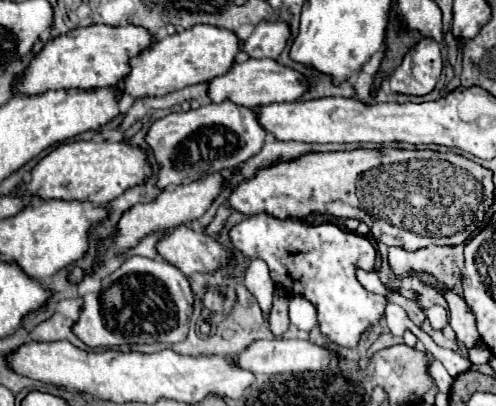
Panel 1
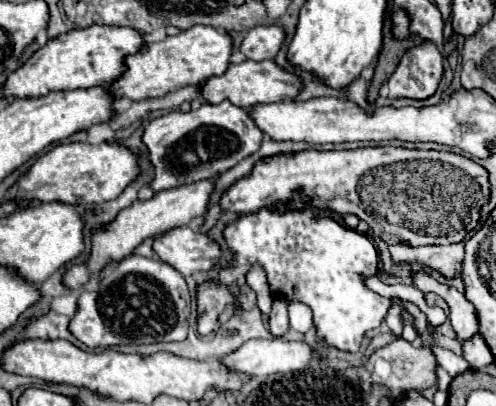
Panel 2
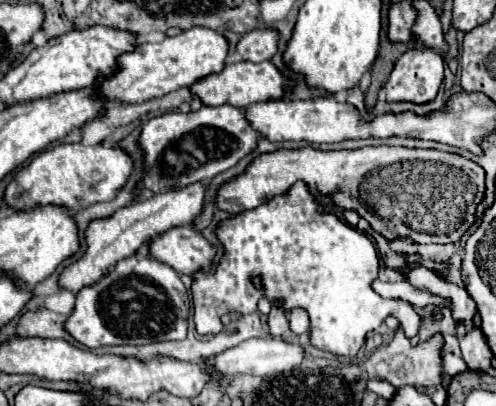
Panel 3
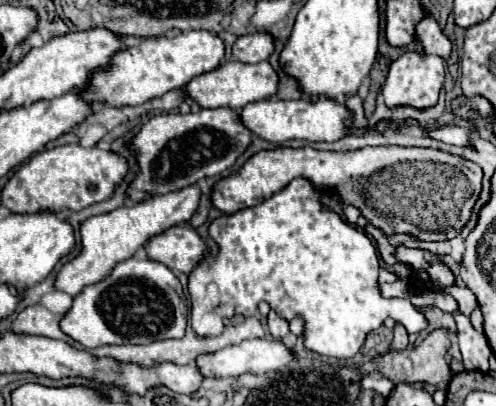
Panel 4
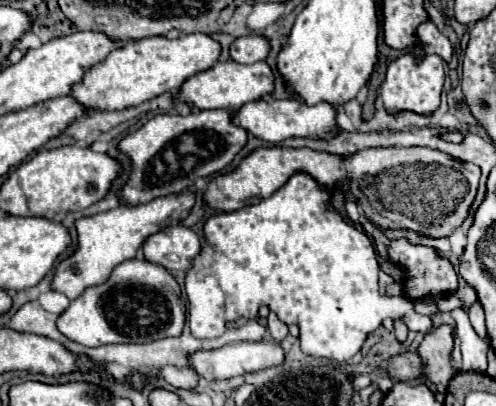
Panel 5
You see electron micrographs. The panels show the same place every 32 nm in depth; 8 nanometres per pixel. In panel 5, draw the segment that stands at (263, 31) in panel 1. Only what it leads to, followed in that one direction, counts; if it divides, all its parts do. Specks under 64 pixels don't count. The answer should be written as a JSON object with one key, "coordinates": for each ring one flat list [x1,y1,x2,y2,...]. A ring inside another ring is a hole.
{"coordinates":[[260,34,236,38,234,44,230,46,232,60,240,64,254,64,260,60,266,60,268,52,270,52,270,42,266,36,260,36]]}

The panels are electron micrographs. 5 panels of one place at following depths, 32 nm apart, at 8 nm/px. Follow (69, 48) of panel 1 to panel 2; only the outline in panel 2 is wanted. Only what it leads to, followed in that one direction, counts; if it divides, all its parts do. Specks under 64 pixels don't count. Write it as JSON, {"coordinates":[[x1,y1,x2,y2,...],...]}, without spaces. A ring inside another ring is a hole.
{"coordinates":[[88,26,82,30,70,30,58,38,48,40,32,58,12,72,6,80,6,98,36,98,54,90,74,90,92,86,110,86,126,72,126,56,136,54,144,46,144,34,136,28,114,26]]}

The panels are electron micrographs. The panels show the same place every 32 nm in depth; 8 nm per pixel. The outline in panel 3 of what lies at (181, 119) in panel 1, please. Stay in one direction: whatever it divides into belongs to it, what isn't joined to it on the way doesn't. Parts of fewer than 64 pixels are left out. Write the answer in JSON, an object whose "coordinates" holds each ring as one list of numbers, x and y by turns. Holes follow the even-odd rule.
{"coordinates":[[222,104,222,106,202,106,196,112,168,112,162,114,158,118,152,118,140,136,140,146,146,152,146,168,148,174,142,180,142,184,136,188,136,194,140,192,140,188,148,188,152,192,166,192,172,188,182,188,188,186,192,182,200,182,200,180,210,180,216,174,232,168,234,164,238,164,238,160,242,160,246,154,254,152,258,146,258,138,260,134,250,126,250,122,246,120,244,110,234,108,230,104]]}

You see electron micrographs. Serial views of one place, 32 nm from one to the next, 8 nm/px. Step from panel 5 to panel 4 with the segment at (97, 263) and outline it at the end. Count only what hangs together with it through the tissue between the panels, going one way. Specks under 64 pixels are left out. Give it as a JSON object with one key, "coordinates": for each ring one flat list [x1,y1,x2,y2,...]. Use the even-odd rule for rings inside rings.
{"coordinates":[[192,184,192,186,176,190,176,192,152,196,138,204,120,206,118,210,114,210,110,214,88,218,80,226,82,252,74,260,70,260,62,266,62,270,56,276,56,288,62,292,68,292,70,296,76,296,82,292,84,286,104,280,118,262,132,258,138,252,138,248,144,246,152,236,156,236,172,226,188,224,190,218,194,216,194,212,198,210,200,196,202,196,202,192,200,192,198,184]]}

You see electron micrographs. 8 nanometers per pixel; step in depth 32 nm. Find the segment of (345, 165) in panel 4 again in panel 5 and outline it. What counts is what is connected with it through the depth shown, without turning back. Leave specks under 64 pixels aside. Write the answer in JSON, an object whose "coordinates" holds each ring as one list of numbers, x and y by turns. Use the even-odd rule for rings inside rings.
{"coordinates":[[258,148,250,156,242,160,242,164,230,172,220,174,210,182,206,190,206,202,210,208,220,212,234,212,250,204,258,204,260,200,272,196,278,188,282,188,294,174,308,174,320,186,342,186,352,190,352,198,362,206,366,218,384,230,414,230,428,238,444,238,450,236,454,228,458,228,466,218,468,210,476,198,480,168,472,162,462,162,452,158,440,150,432,148,364,148,350,156,338,156,328,152,316,152,312,148]]}

